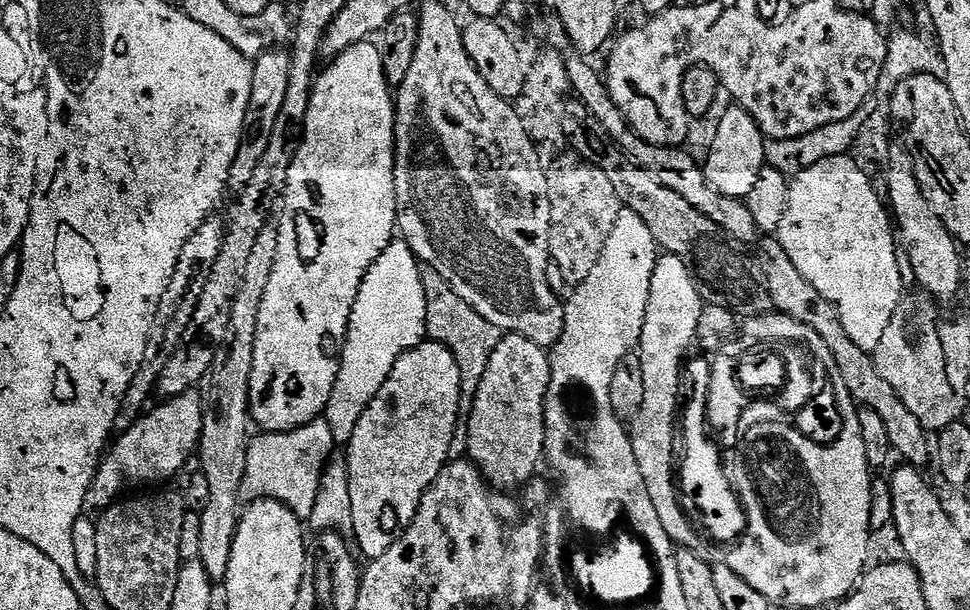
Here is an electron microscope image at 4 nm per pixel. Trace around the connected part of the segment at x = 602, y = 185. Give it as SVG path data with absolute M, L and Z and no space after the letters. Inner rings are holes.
M571 150L547 165L546 171L550 194L548 255L552 262L558 263L566 284L575 286L586 282L594 266L598 266L598 258L602 258L602 250L606 250L606 241L618 223L622 205L606 174Z

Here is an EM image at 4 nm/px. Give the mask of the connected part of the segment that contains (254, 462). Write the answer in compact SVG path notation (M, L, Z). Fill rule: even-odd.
M312 420L306 426L289 432L264 432L251 437L246 454L246 478L243 499L279 500L302 522L311 521L314 502L322 494L320 483L324 480L324 467L332 456L332 447L338 438L330 434L330 426L323 420Z

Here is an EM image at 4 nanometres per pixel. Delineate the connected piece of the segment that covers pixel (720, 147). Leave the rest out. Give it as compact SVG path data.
M731 106L718 116L720 125L711 137L712 149L708 152L708 161L702 167L710 186L723 196L739 196L747 198L750 190L754 190L754 182L758 182L758 174L766 167L764 144L766 137L750 118L750 114L739 106Z

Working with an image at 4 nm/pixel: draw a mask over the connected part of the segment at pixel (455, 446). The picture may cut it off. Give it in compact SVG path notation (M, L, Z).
M429 264L420 265L422 290L426 294L426 336L429 341L446 346L450 354L454 354L454 362L458 362L458 370L462 374L462 398L458 406L458 426L454 426L454 442L450 442L449 460L462 460L468 455L470 442L470 414L474 410L474 398L478 394L478 386L482 386L482 374L490 366L490 354L498 350L498 342L502 335L498 326L486 322L466 298L458 298L458 294Z

